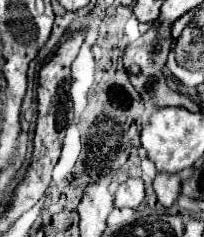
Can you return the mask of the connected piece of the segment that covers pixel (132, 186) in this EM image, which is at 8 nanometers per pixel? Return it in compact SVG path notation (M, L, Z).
M127 179L125 183L119 185L119 189L115 193L115 207L117 209L123 209L123 207L137 209L141 205L143 197L145 197L143 181L141 179Z

